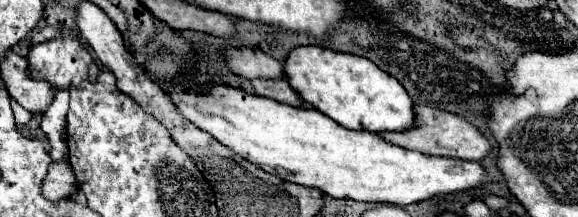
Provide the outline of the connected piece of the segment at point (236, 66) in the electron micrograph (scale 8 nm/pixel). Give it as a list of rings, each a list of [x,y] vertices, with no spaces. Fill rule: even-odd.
[[[240,47],[240,49],[228,49],[226,51],[226,61],[230,69],[246,79],[284,79],[284,63],[262,53],[260,49],[250,49],[250,47]]]

